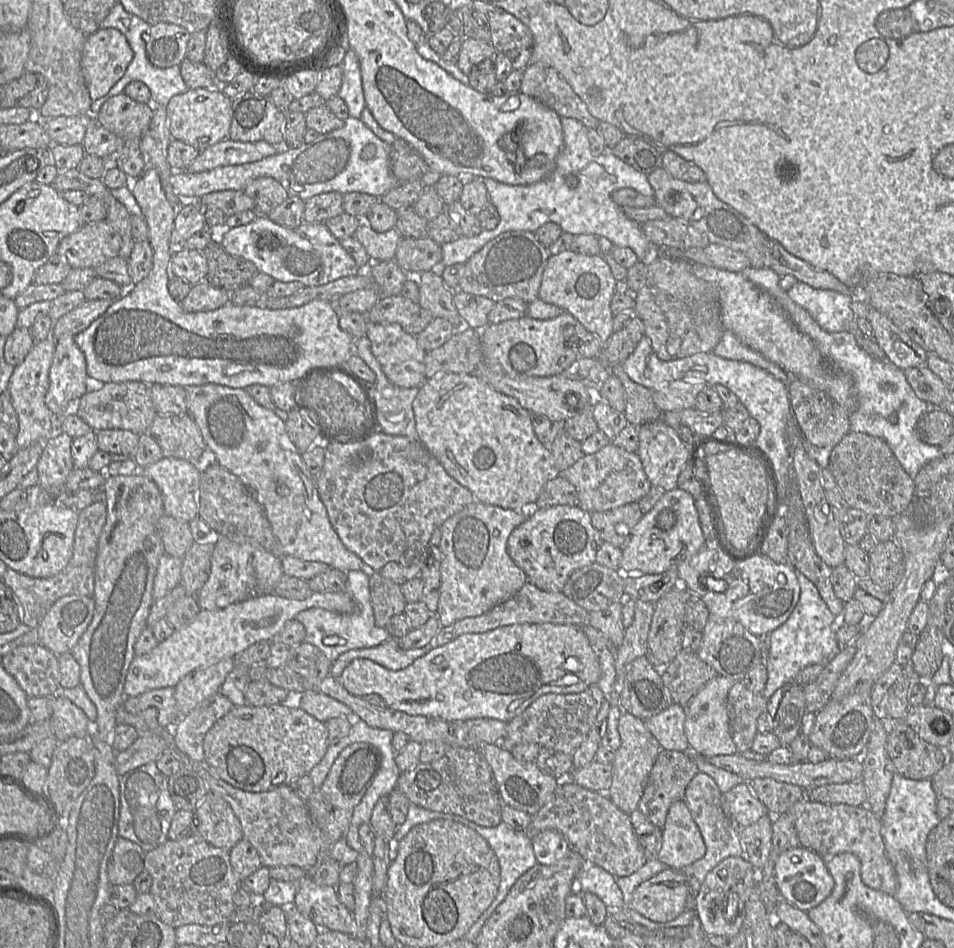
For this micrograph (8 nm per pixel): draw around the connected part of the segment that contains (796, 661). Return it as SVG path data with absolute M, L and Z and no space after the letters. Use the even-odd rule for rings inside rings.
M797 573L800 584L800 597L788 619L770 633L770 647L762 662L767 669L767 682L761 694L769 700L784 684L805 667L826 664L841 650L836 639L836 626L839 618L834 616L821 598L818 589L805 575Z

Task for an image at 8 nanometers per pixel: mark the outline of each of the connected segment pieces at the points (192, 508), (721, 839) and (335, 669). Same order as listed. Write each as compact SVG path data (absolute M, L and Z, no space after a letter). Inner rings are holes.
M163 457L142 468L141 473L159 488L164 514L190 522L198 517L198 495L202 469L183 459Z
M698 772L686 787L683 800L698 826L706 846L705 855L682 870L688 880L692 895L695 896L698 894L706 875L724 859L732 856L744 856L744 847L740 828L725 814L723 793L711 776Z
M390 638L370 648L352 649L341 654L333 663L330 675L339 678L345 667L354 659L366 658L393 671L398 671L412 664L417 658L430 651L430 643L422 648L403 650L398 639Z

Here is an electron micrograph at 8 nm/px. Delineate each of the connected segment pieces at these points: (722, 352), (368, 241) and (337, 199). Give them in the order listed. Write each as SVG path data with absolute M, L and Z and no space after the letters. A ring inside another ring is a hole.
M724 329L719 343L711 352L721 358L743 361L762 368L785 384L786 387L791 382L788 374L783 369L766 359L759 352L744 345L730 330Z
M364 220L358 225L354 236L363 245L372 262L394 259L402 238L395 227L377 232Z
M337 191L317 194L305 200L303 221L324 223L327 219L344 213L343 194Z

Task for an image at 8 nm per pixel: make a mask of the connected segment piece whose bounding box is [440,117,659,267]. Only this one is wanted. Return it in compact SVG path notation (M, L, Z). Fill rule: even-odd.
M560 117L563 128L563 147L556 159L553 172L545 179L530 185L511 185L498 182L492 178L482 178L486 185L489 201L499 214L498 225L491 230L482 230L479 234L463 237L441 244L442 260L440 267L455 263L465 264L487 242L503 232L524 230L534 232L547 222L557 223L566 233L593 234L607 238L614 247L632 249L640 262L649 262L648 257L657 258L659 247L648 242L641 223L629 219L612 199L613 191L631 188L644 196L653 196L647 175L637 171L611 151L595 155L590 148L588 129L577 119ZM566 177L578 178L576 188L570 188Z

